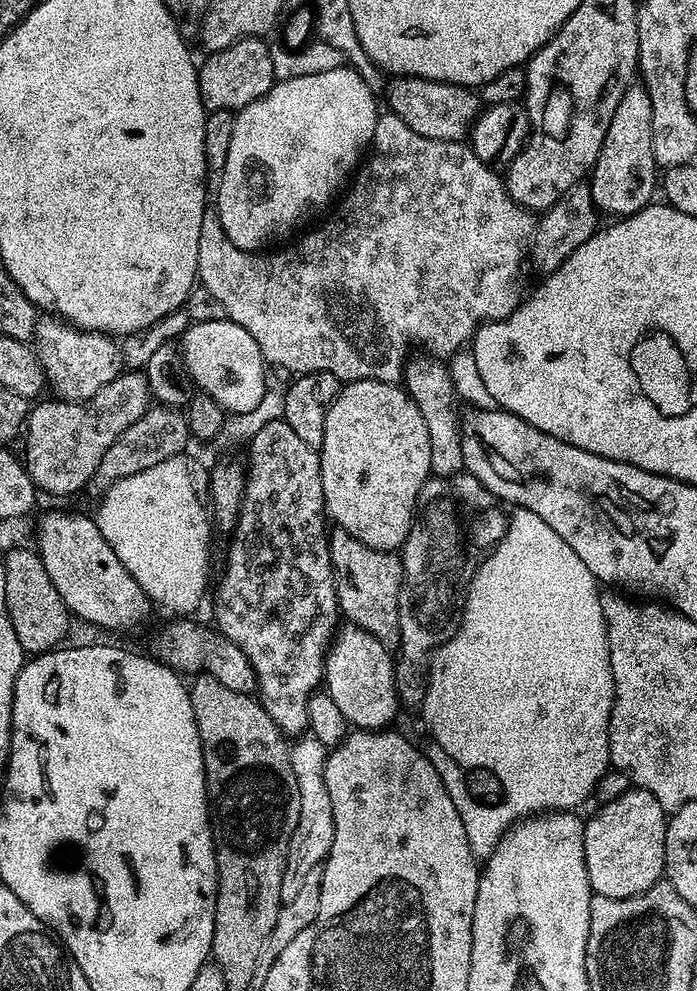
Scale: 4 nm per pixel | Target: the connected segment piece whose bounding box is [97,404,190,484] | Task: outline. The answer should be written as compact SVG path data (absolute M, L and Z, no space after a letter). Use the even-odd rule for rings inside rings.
M167 405L150 406L146 412L129 426L110 446L102 457L97 470L97 477L104 484L121 480L142 470L150 469L166 458L181 455L190 444L187 417L179 409L170 409Z

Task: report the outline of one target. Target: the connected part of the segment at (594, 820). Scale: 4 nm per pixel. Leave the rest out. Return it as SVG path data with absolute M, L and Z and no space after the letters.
M629 787L627 792L611 800L609 804L600 804L592 817L587 817L584 826L584 857L588 881L593 893L611 900L621 900L642 894L650 886L661 883L664 876L664 847L668 816L663 806L645 788Z

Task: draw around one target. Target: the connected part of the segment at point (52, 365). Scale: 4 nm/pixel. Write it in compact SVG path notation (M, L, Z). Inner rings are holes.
M44 318L37 323L34 333L34 353L40 363L41 373L46 377L50 388L57 392L54 393L61 401L90 399L94 394L98 394L98 390L102 390L102 386L114 382L114 378L122 371L122 348L113 337L103 332L85 332L82 328L73 328L71 324L59 318Z

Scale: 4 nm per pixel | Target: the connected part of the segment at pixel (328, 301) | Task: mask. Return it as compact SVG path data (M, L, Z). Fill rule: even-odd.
M393 114L385 115L377 119L370 155L359 165L351 181L352 189L350 184L343 193L344 201L342 196L335 205L336 213L334 208L327 217L329 220L325 222L324 228L318 229L317 232L306 233L297 242L296 248L284 248L281 252L269 251L267 254L242 250L234 246L230 238L226 238L226 230L222 230L222 222L216 217L215 211L205 211L202 218L202 234L198 238L196 274L199 283L206 290L210 290L210 294L214 294L218 302L222 302L225 317L242 326L242 330L246 330L246 334L250 334L250 338L258 342L258 350L262 350L269 365L277 364L280 368L289 368L292 374L329 372L342 382L381 380L387 384L396 384L403 377L406 361L410 356L408 347L411 344L421 344L428 351L425 353L429 357L451 358L455 352L461 351L471 341L481 326L493 320L505 320L518 306L516 279L519 278L520 267L523 266L524 260L526 264L526 257L534 243L537 217L517 204L515 198L509 194L507 183L502 179L501 173L499 176L498 173L491 172L488 169L491 167L485 161L479 160L467 143L431 140L416 134L402 118Z

